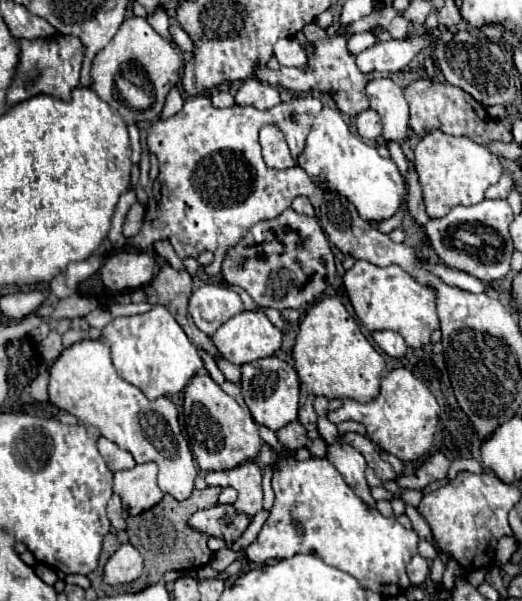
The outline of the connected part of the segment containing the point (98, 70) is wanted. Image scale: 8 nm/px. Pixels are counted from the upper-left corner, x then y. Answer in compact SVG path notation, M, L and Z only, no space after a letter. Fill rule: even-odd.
M130 17L124 19L122 27L118 33L112 37L112 41L94 57L90 77L92 77L92 89L98 93L102 101L106 101L114 111L120 113L120 117L130 125L130 123L140 123L140 121L152 121L160 115L164 107L164 99L168 91L178 83L180 79L180 69L182 69L182 55L174 43L168 43L162 39L146 19L142 17ZM116 77L126 77L134 85L142 87L148 95L152 95L154 103L148 111L134 111L126 107L118 97L116 97Z

